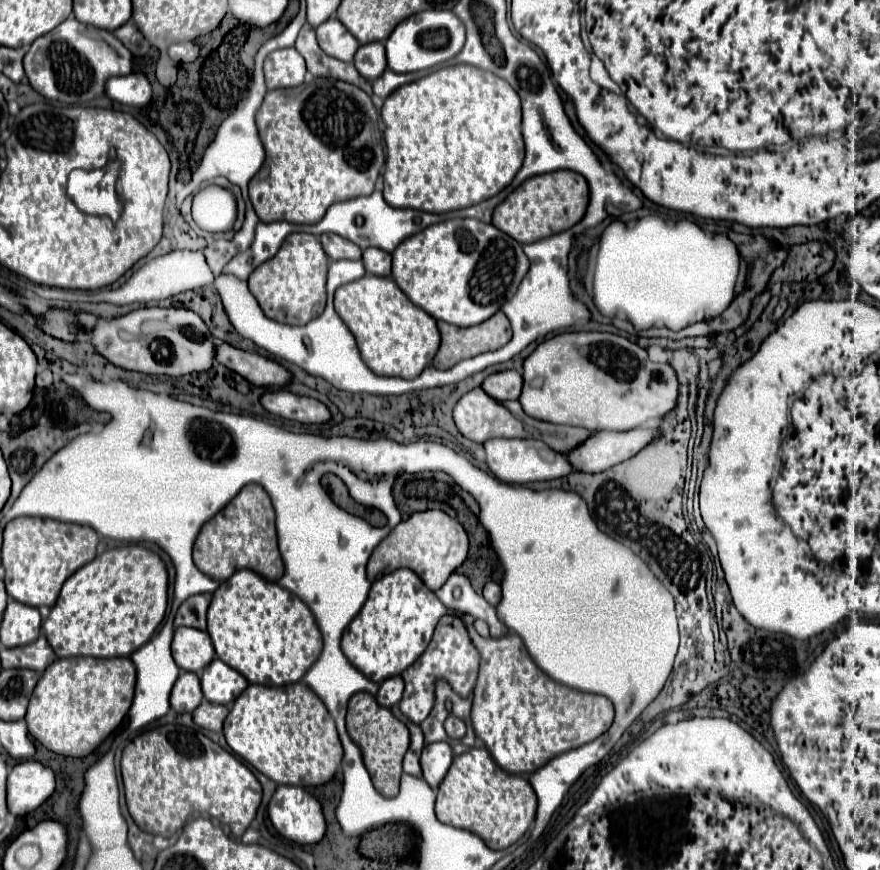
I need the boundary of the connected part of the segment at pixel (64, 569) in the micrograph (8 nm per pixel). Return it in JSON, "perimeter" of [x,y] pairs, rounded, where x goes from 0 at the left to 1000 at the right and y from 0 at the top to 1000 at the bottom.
{"perimeter":[[[19,594],[3,610],[3,654],[8,682],[28,695],[60,698],[69,672],[90,652],[108,643],[113,617],[103,606],[47,594]]]}

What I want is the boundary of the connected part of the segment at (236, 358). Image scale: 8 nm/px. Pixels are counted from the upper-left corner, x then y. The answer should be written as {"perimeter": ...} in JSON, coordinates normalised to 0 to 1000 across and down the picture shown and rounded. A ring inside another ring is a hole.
{"perimeter":[[[258,394],[247,397],[244,415],[256,420],[258,424],[276,431],[288,443],[324,443],[328,438],[328,426],[292,406],[267,401]]]}

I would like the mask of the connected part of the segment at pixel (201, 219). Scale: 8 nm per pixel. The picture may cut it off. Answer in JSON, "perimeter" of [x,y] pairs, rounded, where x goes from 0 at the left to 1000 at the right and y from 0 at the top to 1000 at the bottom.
{"perimeter":[[[251,213],[228,217],[219,229],[219,254],[238,268],[256,268],[265,261],[269,233],[263,220]]]}

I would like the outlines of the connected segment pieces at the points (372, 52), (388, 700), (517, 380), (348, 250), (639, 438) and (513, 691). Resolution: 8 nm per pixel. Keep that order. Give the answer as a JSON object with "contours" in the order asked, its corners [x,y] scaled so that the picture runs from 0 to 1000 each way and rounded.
{"contours":[[[[417,49],[417,52],[410,52],[406,56],[406,61],[403,61],[401,75],[406,77],[406,82],[415,91],[419,91],[419,93],[428,91],[438,82],[438,77],[440,77],[435,49]]],[[[451,776],[451,778],[442,778],[440,783],[435,783],[431,787],[431,794],[428,794],[428,808],[435,810],[435,813],[447,813],[456,806],[456,799],[458,799],[458,780]]],[[[567,426],[567,429],[560,429],[556,431],[547,447],[565,459],[565,461],[576,461],[576,459],[588,459],[590,452],[592,452],[592,445],[594,445],[594,436],[592,436],[592,429],[588,426]]],[[[365,270],[365,282],[367,282],[372,295],[378,300],[383,300],[383,298],[410,298],[410,286],[403,279],[394,277],[385,270]]],[[[724,491],[717,495],[676,495],[667,509],[658,509],[653,518],[644,521],[644,530],[653,541],[660,544],[681,544],[690,537],[713,530],[735,509],[747,502],[744,493]]],[[[533,707],[526,714],[547,753],[535,815],[538,838],[569,884],[588,891],[606,889],[631,868],[660,859],[694,836],[697,808],[690,801],[660,797],[622,778],[603,760],[590,730],[547,732],[535,723]]]]}

